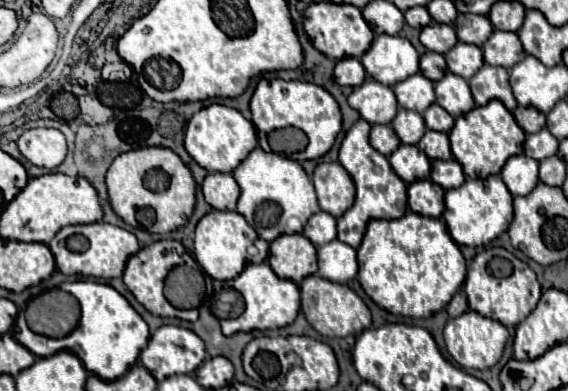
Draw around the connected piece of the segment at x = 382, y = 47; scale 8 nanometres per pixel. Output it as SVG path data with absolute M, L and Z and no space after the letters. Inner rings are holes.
M376 36L368 52L362 56L362 66L380 84L394 86L418 72L418 52L402 36Z

